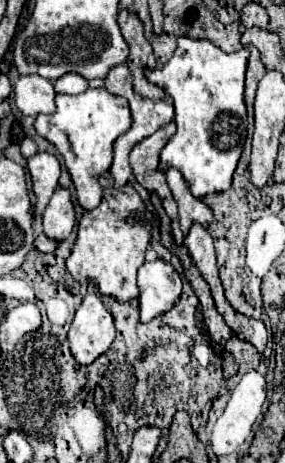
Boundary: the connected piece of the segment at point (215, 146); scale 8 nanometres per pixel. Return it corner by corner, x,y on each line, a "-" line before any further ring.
178,37
178,47
168,63
162,65
162,69
146,69
146,79
150,83
160,85
174,103
174,121
178,125
174,137
166,143
166,147
160,153
160,169
166,171
168,167
176,167
186,183
190,183
190,191
194,197
204,197
208,193
226,191
232,185
232,175
238,165
240,153
244,149
246,141
246,103
244,103
244,75
248,65
248,49
240,49
234,53
224,53
214,43
206,39
192,39
192,37

